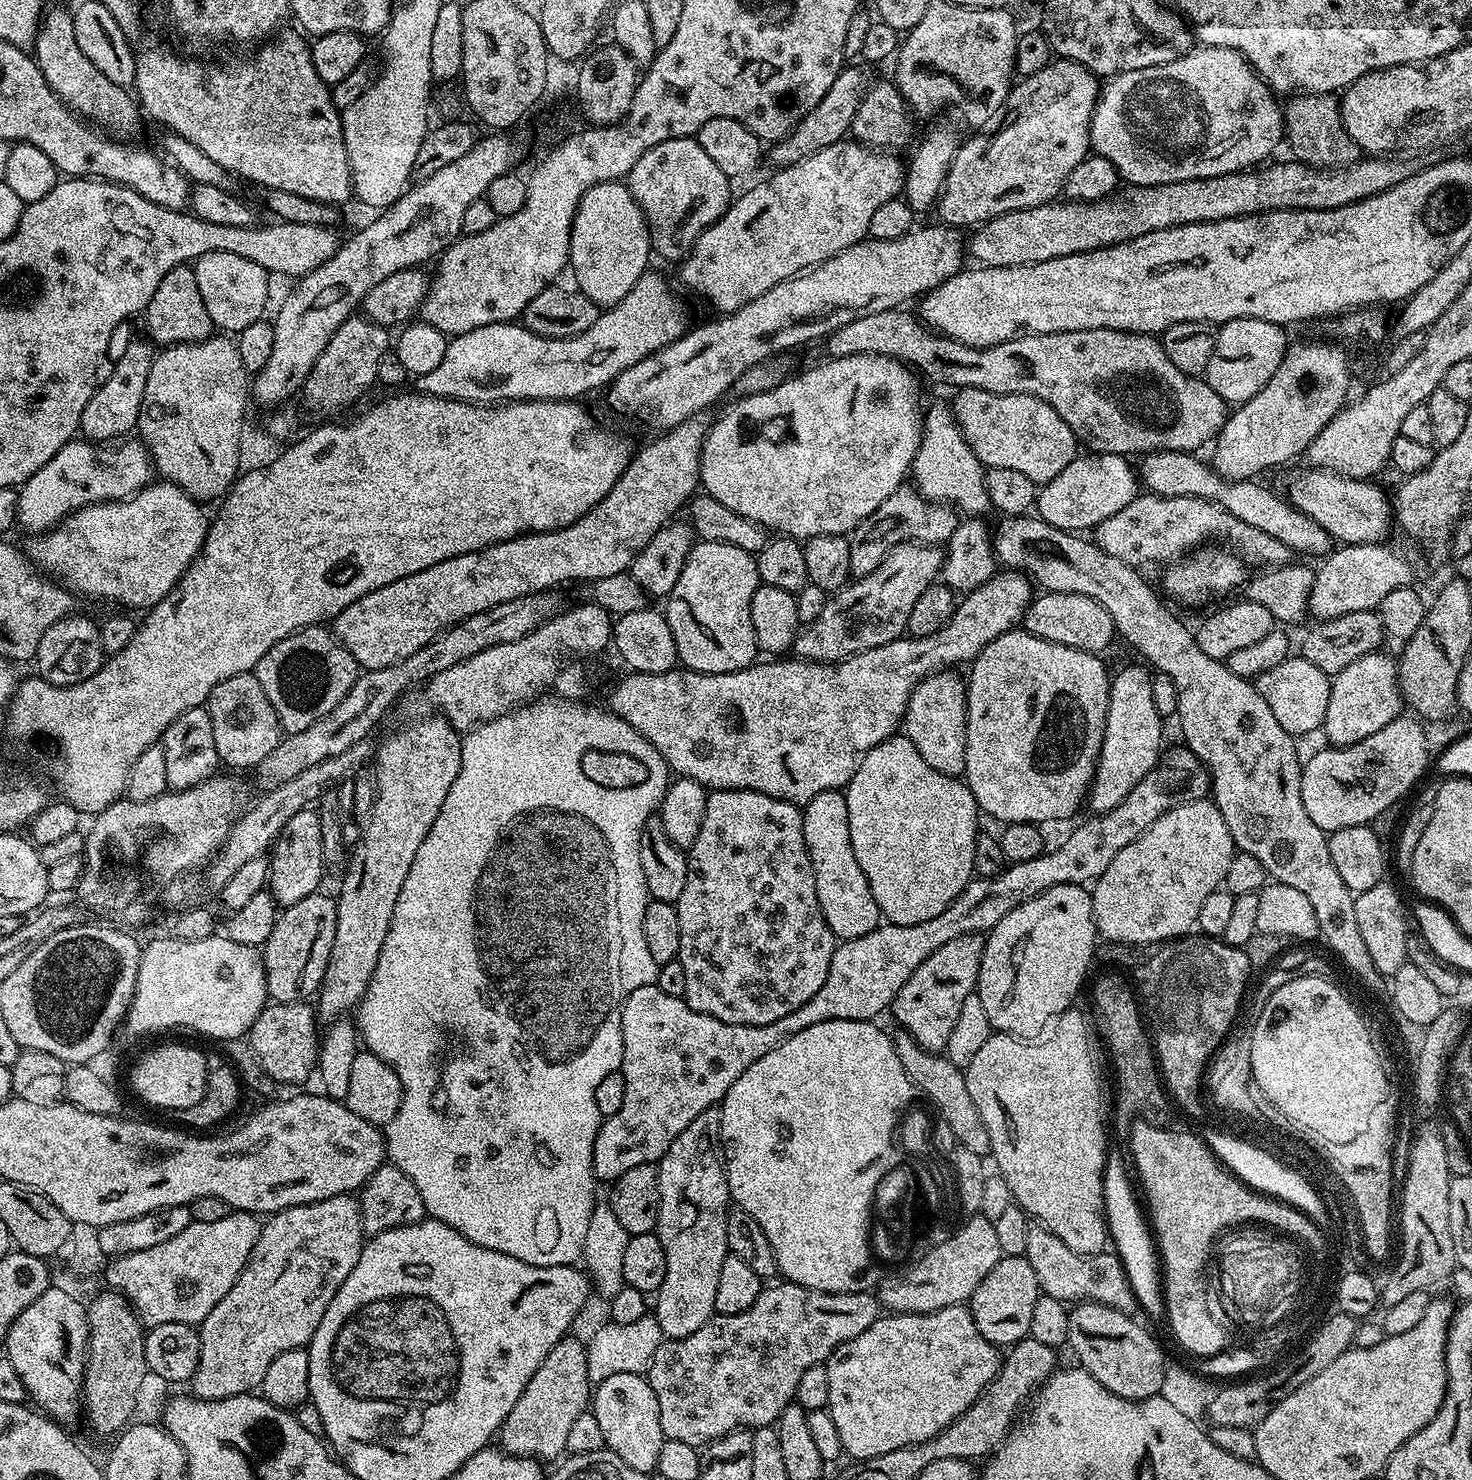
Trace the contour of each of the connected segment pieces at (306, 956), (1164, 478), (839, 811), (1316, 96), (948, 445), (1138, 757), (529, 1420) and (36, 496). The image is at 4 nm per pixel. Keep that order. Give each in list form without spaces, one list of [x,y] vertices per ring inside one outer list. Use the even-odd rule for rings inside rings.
[[[323,891],[315,892],[302,898],[302,902],[294,902],[294,906],[283,909],[270,930],[270,938],[262,945],[268,995],[275,1003],[298,1004],[319,993],[320,984],[326,974],[326,966],[330,962],[330,950],[334,946],[334,930],[338,926],[336,901],[331,895],[329,897],[324,895]]]
[[[1149,452],[1138,464],[1138,480],[1144,484],[1153,496],[1193,496],[1210,500],[1225,508],[1234,518],[1246,522],[1246,526],[1254,526],[1254,530],[1262,530],[1278,542],[1282,542],[1291,553],[1305,552],[1308,556],[1323,558],[1333,551],[1334,541],[1314,518],[1302,514],[1292,507],[1283,495],[1275,496],[1268,488],[1250,480],[1223,480],[1217,476],[1209,463],[1195,460],[1197,457],[1190,452]]]
[[[837,790],[818,794],[809,804],[803,805],[802,811],[804,813],[804,841],[814,870],[818,906],[822,906],[826,926],[830,926],[832,935],[840,942],[862,938],[862,934],[870,934],[870,930],[880,927],[882,917],[878,910],[878,902],[874,902],[874,894],[870,894],[870,882],[866,882],[866,874],[862,874],[862,866],[858,866],[858,858],[854,858],[854,846],[850,846],[850,818],[844,792]]]
[[[1301,92],[1289,100],[1292,101],[1285,103],[1282,108],[1286,144],[1292,147],[1292,152],[1296,155],[1293,157],[1299,163],[1321,170],[1339,170],[1361,159],[1359,146],[1354,138],[1350,138],[1342,122],[1340,102],[1335,95],[1327,92]]]
[[[947,403],[936,404],[925,411],[922,416],[920,445],[910,469],[914,487],[927,498],[938,504],[949,505],[964,514],[984,514],[990,505],[984,481],[985,465],[970,450],[956,419],[952,417],[952,409]]]
[[[1143,663],[1140,664],[1128,665],[1110,680],[1106,730],[1096,773],[1092,775],[1092,785],[1086,797],[1087,807],[1092,807],[1091,811],[1096,814],[1117,808],[1126,794],[1130,794],[1130,790],[1134,790],[1134,786],[1138,786],[1138,782],[1142,782],[1142,778],[1146,778],[1152,767],[1160,762],[1165,721],[1154,706],[1153,673]]]
[[[565,1336],[554,1350],[550,1350],[550,1354],[546,1354],[542,1366],[534,1370],[534,1378],[526,1382],[522,1398],[514,1402],[514,1410],[510,1410],[504,1419],[498,1433],[498,1444],[511,1456],[531,1456],[541,1462],[555,1461],[566,1449],[570,1425],[578,1414],[589,1411],[594,1385],[588,1379],[588,1350],[585,1341],[575,1340],[574,1336]]]
[[[73,438],[54,454],[54,458],[50,458],[50,462],[46,462],[46,466],[42,466],[42,470],[19,485],[16,498],[19,527],[29,528],[27,531],[32,534],[46,532],[73,510],[85,508],[87,504],[133,496],[138,489],[145,488],[153,476],[154,465],[139,439],[128,438],[112,447]]]

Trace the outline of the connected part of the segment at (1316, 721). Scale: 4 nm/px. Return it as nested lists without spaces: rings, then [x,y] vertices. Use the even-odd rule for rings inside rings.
[[[1299,654],[1289,655],[1287,660],[1278,662],[1278,666],[1256,677],[1254,683],[1258,694],[1266,698],[1266,706],[1270,706],[1274,718],[1278,718],[1278,726],[1282,726],[1282,730],[1289,732],[1293,738],[1319,733],[1323,729],[1326,706],[1330,706],[1332,682],[1326,673],[1314,666],[1314,662]]]

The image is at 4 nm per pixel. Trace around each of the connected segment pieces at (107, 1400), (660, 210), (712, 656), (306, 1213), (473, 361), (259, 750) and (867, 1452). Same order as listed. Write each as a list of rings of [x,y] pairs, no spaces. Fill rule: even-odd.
[[[99,1291],[86,1311],[88,1346],[84,1357],[82,1412],[85,1417],[88,1415],[88,1424],[94,1431],[111,1437],[133,1419],[131,1416],[136,1408],[136,1395],[139,1394],[144,1379],[149,1379],[150,1376],[144,1357],[146,1329],[121,1292]]]
[[[690,136],[667,140],[646,150],[628,171],[626,183],[632,197],[640,203],[655,255],[675,262],[683,261],[696,239],[720,219],[730,203],[730,177],[718,170],[710,154]]]
[[[700,540],[693,543],[682,566],[682,574],[678,574],[674,590],[666,597],[670,634],[674,634],[679,663],[687,671],[726,674],[749,668],[753,664],[757,659],[758,649],[754,638],[754,622],[750,622],[750,602],[754,598],[754,590],[760,585],[760,575],[753,553],[738,546],[730,546],[721,540]]]
[[[352,1194],[271,1213],[263,1221],[258,1242],[254,1242],[254,1250],[242,1274],[238,1274],[238,1282],[230,1286],[230,1294],[226,1294],[198,1326],[200,1353],[198,1368],[190,1381],[191,1395],[197,1400],[221,1400],[251,1393],[259,1389],[270,1362],[274,1362],[278,1354],[307,1348],[314,1338],[314,1330],[318,1330],[318,1322],[322,1322],[322,1314],[326,1314],[326,1306],[330,1306],[334,1294],[338,1294],[342,1282],[346,1282],[350,1270],[354,1270],[365,1243],[360,1202]]]
[[[649,270],[642,274],[642,278],[638,278],[638,282],[634,282],[630,294],[626,294],[622,302],[603,309],[598,322],[594,322],[590,330],[582,330],[582,334],[577,336],[546,338],[534,334],[523,323],[509,322],[478,326],[478,330],[451,337],[447,341],[442,362],[425,376],[415,377],[414,388],[429,396],[489,406],[514,400],[576,400],[584,398],[580,396],[595,388],[607,389],[618,378],[618,374],[622,374],[622,370],[630,370],[634,362],[642,362],[642,358],[670,346],[670,342],[682,338],[689,328],[688,312],[684,309],[683,302],[672,293],[667,278],[659,276],[655,270]]]
[[[245,674],[218,682],[208,695],[206,707],[210,726],[214,726],[214,750],[218,750],[221,765],[255,769],[280,745],[280,719],[274,706],[270,706],[270,698],[266,698],[266,690],[262,690],[256,675]]]
[[[964,1304],[946,1306],[942,1310],[934,1310],[930,1314],[898,1312],[881,1315],[880,1319],[875,1320],[870,1327],[862,1330],[862,1334],[858,1334],[858,1338],[850,1338],[850,1342],[842,1342],[842,1346],[835,1348],[826,1361],[826,1367],[830,1374],[830,1398],[826,1410],[830,1414],[830,1418],[834,1418],[834,1426],[838,1429],[838,1438],[843,1455],[845,1457],[853,1456],[851,1458],[853,1461],[863,1462],[873,1460],[874,1457],[882,1454],[890,1454],[890,1450],[902,1450],[911,1444],[921,1444],[930,1438],[934,1438],[946,1426],[950,1426],[950,1422],[959,1418],[983,1394],[988,1383],[995,1378],[1002,1363],[1001,1353],[996,1352],[999,1352],[997,1345],[992,1344],[986,1338],[982,1338],[982,1334],[978,1334],[978,1326],[974,1326],[972,1309]]]

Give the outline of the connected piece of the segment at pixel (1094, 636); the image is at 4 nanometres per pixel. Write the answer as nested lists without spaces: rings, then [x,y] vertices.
[[[1041,591],[1026,610],[1022,628],[1046,642],[1054,642],[1058,646],[1074,646],[1074,650],[1097,654],[1104,654],[1111,646],[1112,639],[1115,641],[1118,636],[1114,622],[1110,614],[1106,614],[1106,606],[1102,606],[1102,602],[1094,602],[1094,598],[1086,594],[1065,592]]]

